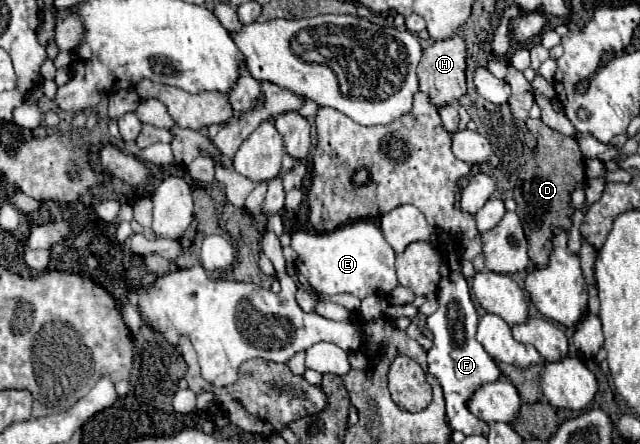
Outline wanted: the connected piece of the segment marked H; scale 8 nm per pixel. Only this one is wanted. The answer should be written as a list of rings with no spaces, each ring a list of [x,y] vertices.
[[[453,34],[451,38],[437,40],[423,50],[423,58],[417,68],[419,90],[427,92],[433,104],[445,106],[451,100],[459,100],[465,94],[465,42],[461,36]]]

